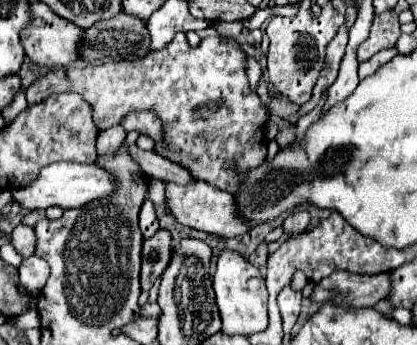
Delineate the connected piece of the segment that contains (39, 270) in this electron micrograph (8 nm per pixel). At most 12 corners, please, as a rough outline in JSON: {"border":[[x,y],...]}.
{"border":[[30,256],[20,264],[20,282],[38,294],[48,280],[48,262]]}

